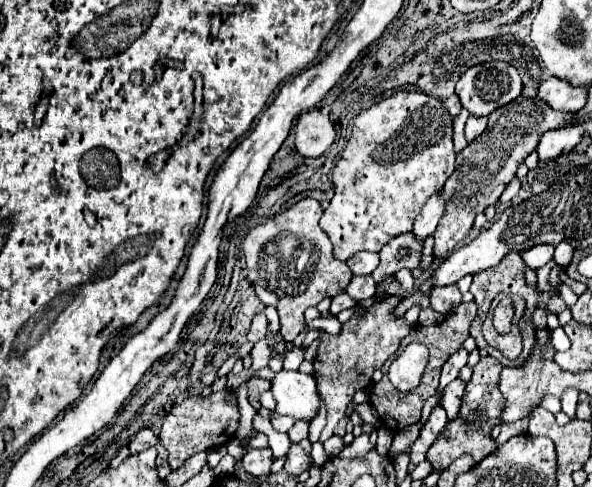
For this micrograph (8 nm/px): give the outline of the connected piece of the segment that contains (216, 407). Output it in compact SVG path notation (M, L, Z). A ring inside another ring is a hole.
M222 389L208 397L188 397L180 405L174 405L160 429L160 441L170 453L168 455L170 467L178 469L194 453L226 445L234 437L238 429L238 421L240 421L238 403L234 391L230 389Z

